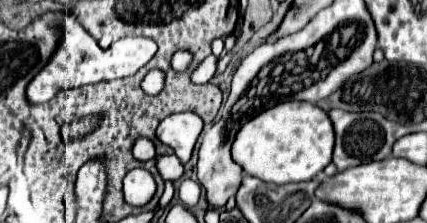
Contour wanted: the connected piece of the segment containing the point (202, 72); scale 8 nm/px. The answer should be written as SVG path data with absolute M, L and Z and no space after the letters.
M214 55L206 57L200 63L200 67L192 73L192 81L194 83L210 83L212 77L216 75L216 67L218 67L218 57L214 57Z

